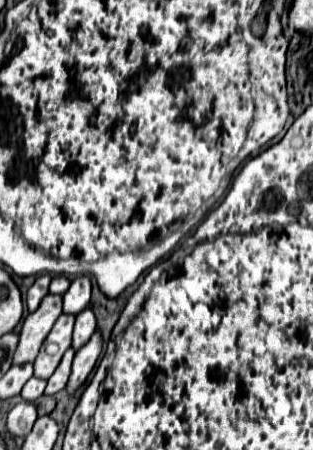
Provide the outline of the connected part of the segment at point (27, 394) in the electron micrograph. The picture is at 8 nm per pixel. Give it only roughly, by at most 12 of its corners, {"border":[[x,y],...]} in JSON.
{"border":[[30,378],[22,388],[22,398],[34,402],[44,394],[46,382]]}

